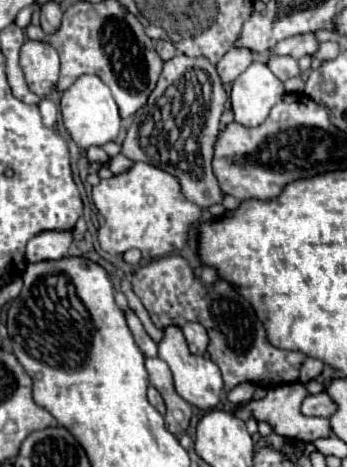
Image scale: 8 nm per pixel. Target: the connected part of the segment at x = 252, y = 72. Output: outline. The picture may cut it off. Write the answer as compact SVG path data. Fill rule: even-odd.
M253 62L231 86L231 110L235 122L247 128L263 124L269 110L283 94L283 82L279 82L265 64Z

